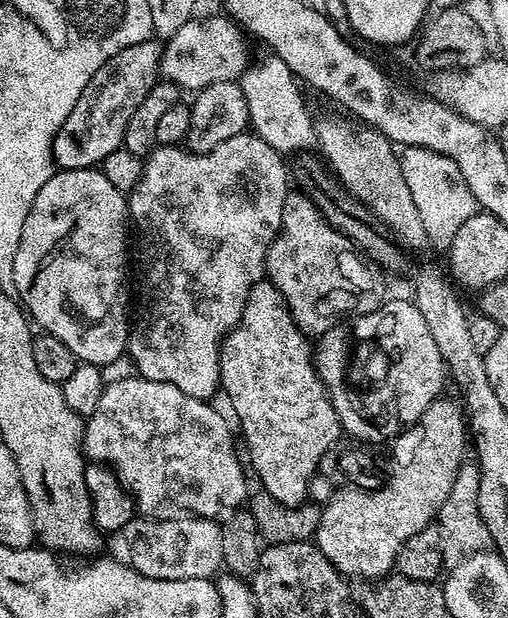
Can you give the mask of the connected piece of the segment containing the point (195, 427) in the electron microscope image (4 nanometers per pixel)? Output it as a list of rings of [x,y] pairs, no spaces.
[[[129,374],[103,387],[100,402],[91,416],[85,417],[86,433],[82,439],[85,455],[95,464],[109,464],[118,473],[135,509],[143,517],[159,514],[189,514],[222,518],[247,503],[246,472],[234,449],[235,433],[230,432],[210,402],[197,400],[168,382],[152,382]]]

